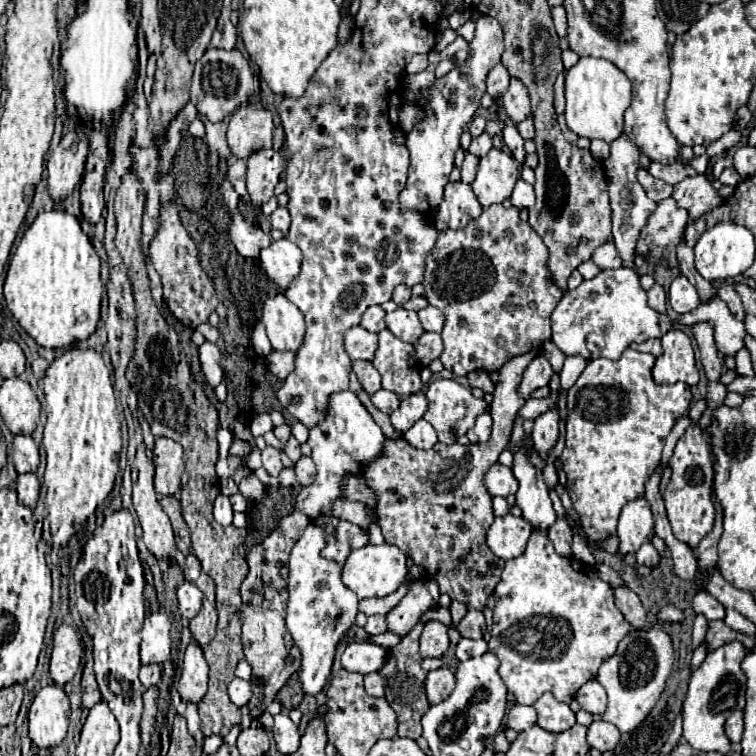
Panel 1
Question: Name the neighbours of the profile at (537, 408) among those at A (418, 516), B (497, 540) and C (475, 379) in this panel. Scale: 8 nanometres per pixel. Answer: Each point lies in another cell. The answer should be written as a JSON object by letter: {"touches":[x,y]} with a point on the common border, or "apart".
{"A":{"touches":[520,408]},"B":"apart","C":"apart"}

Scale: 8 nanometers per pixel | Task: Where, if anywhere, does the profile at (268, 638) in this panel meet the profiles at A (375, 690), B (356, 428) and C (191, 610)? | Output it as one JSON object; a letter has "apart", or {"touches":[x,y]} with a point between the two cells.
{"A":"apart","B":{"touches":[303,514]},"C":"apart"}

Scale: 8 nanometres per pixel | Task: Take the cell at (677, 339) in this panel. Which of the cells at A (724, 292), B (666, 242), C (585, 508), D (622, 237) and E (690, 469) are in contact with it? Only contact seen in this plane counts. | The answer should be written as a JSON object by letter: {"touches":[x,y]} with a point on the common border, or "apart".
{"A":"apart","B":"apart","C":{"touches":[665,383]},"D":"apart","E":"apart"}

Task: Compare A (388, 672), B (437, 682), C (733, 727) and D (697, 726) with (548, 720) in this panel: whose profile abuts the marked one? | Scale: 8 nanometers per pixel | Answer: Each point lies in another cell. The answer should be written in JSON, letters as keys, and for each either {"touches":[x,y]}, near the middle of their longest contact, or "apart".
{"A":"apart","B":"apart","C":"apart","D":"apart"}

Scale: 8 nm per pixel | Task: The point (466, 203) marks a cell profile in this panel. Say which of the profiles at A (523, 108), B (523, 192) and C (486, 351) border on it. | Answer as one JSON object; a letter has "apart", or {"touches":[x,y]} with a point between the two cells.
{"A":"apart","B":"apart","C":{"touches":[463,226]}}

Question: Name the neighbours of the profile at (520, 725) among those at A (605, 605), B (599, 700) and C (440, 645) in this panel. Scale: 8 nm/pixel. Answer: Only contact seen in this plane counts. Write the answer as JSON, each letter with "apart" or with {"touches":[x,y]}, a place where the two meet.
{"A":{"touches":[524,704]},"B":"apart","C":"apart"}

